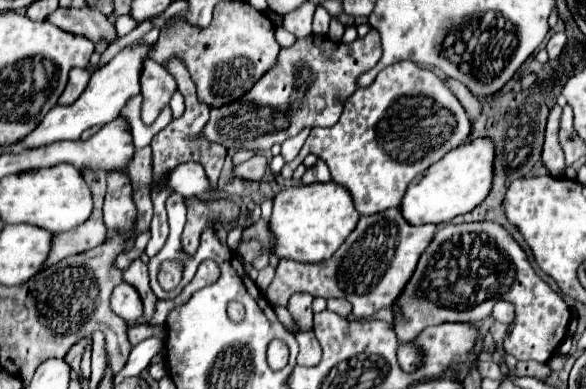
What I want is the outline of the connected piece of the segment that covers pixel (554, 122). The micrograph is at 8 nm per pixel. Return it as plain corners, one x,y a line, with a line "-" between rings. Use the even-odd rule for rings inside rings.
556,104
550,110
548,116
548,124
546,124
546,140
544,140
544,152
542,152
542,162
546,164
546,168
550,170
550,174
554,178
564,176
564,154
562,154
562,146
558,140
558,128
560,128
560,116
562,116
562,108

